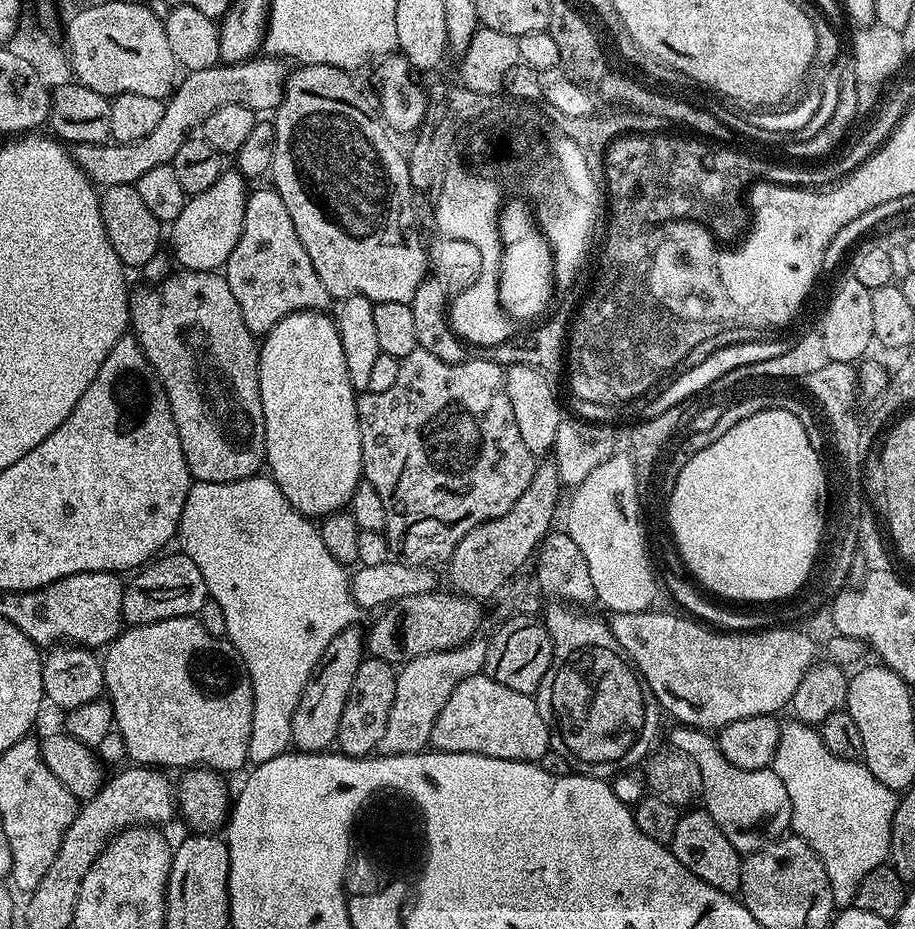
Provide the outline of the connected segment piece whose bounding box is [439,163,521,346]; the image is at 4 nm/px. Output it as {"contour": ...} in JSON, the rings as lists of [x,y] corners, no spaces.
{"contour":[[[452,163],[447,184],[444,184],[443,200],[440,200],[440,221],[443,223],[443,229],[448,229],[453,235],[472,240],[473,244],[480,244],[485,268],[483,277],[477,278],[470,290],[456,292],[450,304],[452,330],[469,345],[502,344],[521,331],[517,319],[504,312],[496,293],[496,278],[500,270],[500,214],[496,211],[496,199],[496,188],[492,183],[473,179],[473,176],[465,175],[464,171],[458,170],[457,164]]]}

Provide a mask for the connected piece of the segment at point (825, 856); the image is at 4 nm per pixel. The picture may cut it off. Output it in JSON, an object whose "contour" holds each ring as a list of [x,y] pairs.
{"contour":[[[799,722],[785,723],[780,730],[780,741],[778,742],[778,750],[774,754],[771,762],[772,771],[778,774],[778,778],[782,778],[782,786],[786,786],[786,794],[790,794],[790,802],[792,803],[792,827],[791,831],[809,844],[810,849],[822,862],[825,867],[826,874],[829,878],[829,889],[832,891],[832,900],[837,909],[847,908],[855,901],[856,891],[858,890],[858,882],[862,882],[862,878],[866,878],[866,874],[870,874],[870,870],[881,867],[889,859],[892,850],[892,819],[896,813],[896,805],[898,803],[897,793],[892,792],[886,786],[882,786],[882,782],[878,782],[878,778],[874,778],[874,774],[870,774],[870,770],[860,760],[843,760],[834,754],[830,754],[830,750],[826,750],[826,746],[822,742],[819,731],[815,727],[802,724]]]}

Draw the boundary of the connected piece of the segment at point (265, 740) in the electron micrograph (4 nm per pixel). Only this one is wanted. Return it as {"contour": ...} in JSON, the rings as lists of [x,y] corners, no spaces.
{"contour":[[[257,474],[238,482],[196,482],[182,510],[178,544],[202,570],[208,595],[226,614],[226,639],[238,650],[254,690],[254,722],[248,764],[270,762],[293,747],[290,722],[302,690],[320,663],[326,646],[342,630],[357,623],[358,605],[351,596],[350,572],[326,550],[320,529],[309,517],[290,506],[271,475]]]}

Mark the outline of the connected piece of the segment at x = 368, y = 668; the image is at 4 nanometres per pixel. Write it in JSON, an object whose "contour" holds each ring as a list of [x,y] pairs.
{"contour":[[[373,656],[360,661],[358,674],[354,674],[354,682],[350,686],[350,698],[346,698],[346,707],[342,709],[342,722],[338,722],[338,734],[335,747],[345,756],[370,756],[377,751],[382,734],[385,733],[386,722],[389,721],[390,706],[393,705],[397,669],[393,665]]]}

